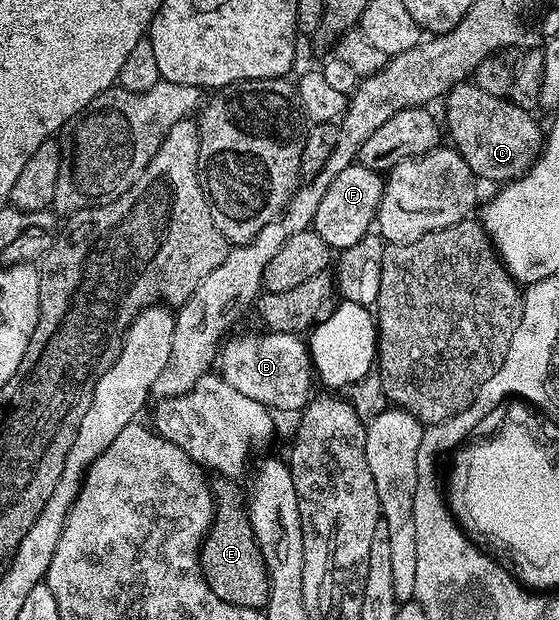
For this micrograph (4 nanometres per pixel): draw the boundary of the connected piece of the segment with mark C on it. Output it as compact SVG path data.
M473 80L454 86L444 95L445 118L443 126L452 149L458 150L467 160L478 179L490 178L504 184L529 171L533 161L543 149L543 126L525 111L524 105L508 97L491 95L479 88Z

